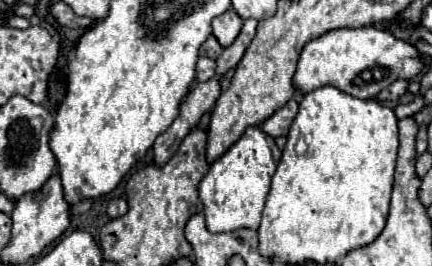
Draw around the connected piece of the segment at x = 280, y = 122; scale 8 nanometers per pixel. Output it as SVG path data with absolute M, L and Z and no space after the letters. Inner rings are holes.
M291 98L281 110L277 110L271 118L267 118L263 124L261 124L261 130L267 132L269 136L277 138L277 136L287 136L287 130L295 118L299 110L299 98Z

